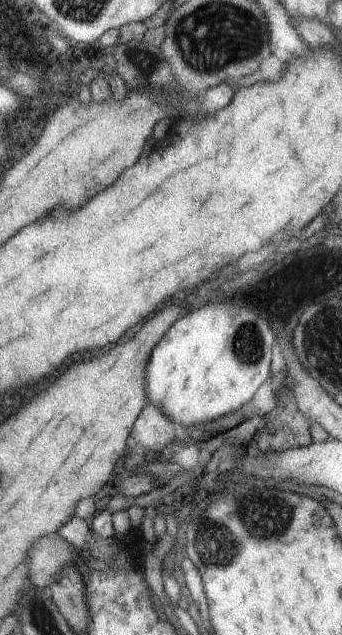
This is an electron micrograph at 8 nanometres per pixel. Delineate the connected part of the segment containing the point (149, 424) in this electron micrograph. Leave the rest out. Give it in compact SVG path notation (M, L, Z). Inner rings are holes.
M145 404L131 428L131 435L144 450L160 452L174 438L174 423L154 405Z

